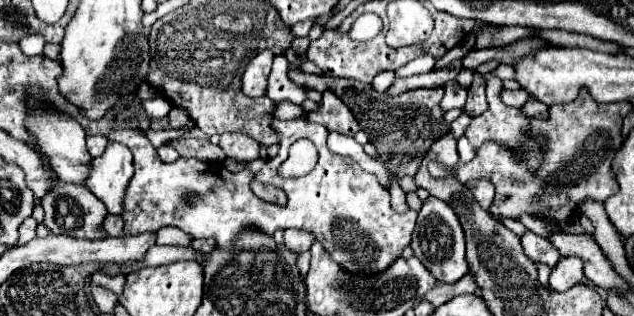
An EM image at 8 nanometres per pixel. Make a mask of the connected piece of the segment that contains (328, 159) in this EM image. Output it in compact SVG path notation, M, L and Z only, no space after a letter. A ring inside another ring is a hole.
M275 120L273 128L279 132L279 154L267 160L265 168L257 174L247 168L233 174L221 164L215 166L215 162L201 162L193 158L177 158L175 162L165 164L141 130L111 130L107 138L125 144L131 150L135 164L135 176L125 194L123 236L177 226L191 238L215 238L217 246L227 248L247 226L257 226L267 234L273 234L277 226L297 228L313 232L333 260L353 274L371 274L389 268L411 242L417 212L409 210L405 214L397 214L389 204L389 192L373 174L361 170L351 158L333 154L327 148L327 130L321 124ZM299 138L307 138L317 146L319 162L305 176L281 178L277 168L283 164L283 150L289 150L289 146ZM253 180L283 188L287 192L287 204L279 206L259 200L249 186Z

